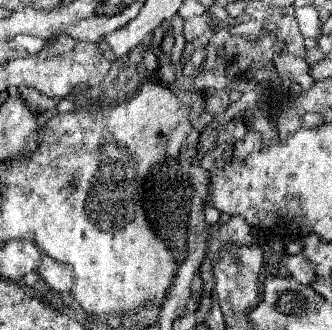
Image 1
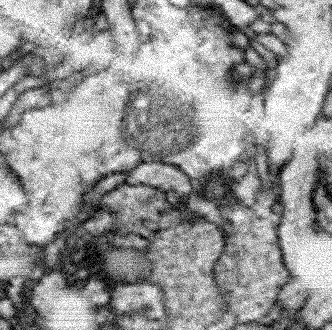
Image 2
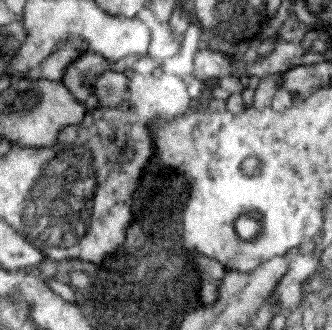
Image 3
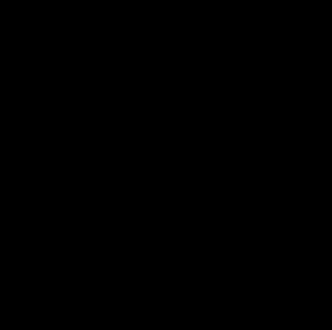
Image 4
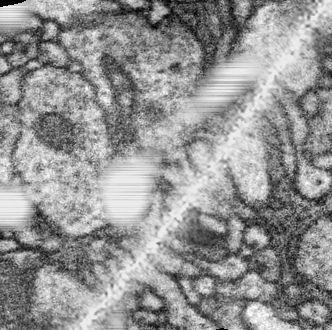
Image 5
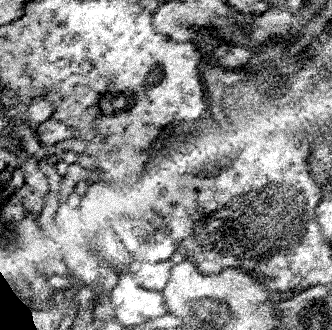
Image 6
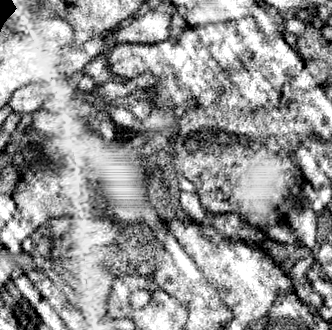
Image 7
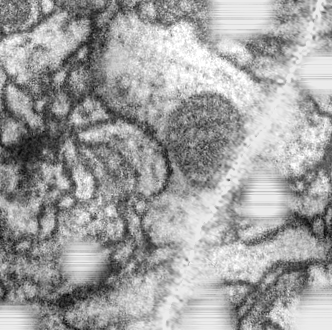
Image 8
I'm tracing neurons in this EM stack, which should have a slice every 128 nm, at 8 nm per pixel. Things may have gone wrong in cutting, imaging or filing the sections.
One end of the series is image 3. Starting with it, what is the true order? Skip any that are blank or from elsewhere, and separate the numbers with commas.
3, 6, 1, 8, 2, 7, 5

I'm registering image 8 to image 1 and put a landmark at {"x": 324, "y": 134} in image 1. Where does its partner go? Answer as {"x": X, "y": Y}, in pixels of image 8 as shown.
{"x": 12, "y": 234}

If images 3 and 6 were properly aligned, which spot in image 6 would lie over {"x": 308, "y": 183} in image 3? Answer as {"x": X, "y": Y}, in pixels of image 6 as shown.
{"x": 87, "y": 45}

